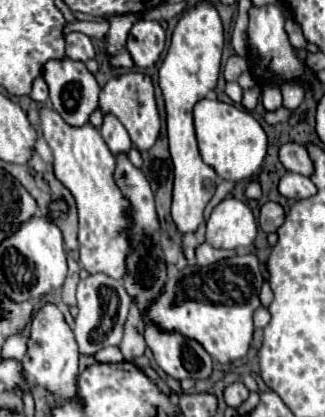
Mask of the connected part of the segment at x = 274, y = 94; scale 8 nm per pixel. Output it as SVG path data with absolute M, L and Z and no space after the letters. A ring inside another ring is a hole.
M268 87L262 91L262 105L266 111L276 111L282 107L282 93L280 89L274 89L274 87Z

